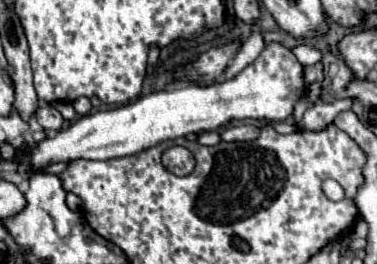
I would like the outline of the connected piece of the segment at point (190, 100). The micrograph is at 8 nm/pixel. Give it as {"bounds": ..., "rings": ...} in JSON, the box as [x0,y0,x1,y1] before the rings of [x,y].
{"bounds":[26,43,304,167],"rings":[[[270,43],[252,65],[242,69],[232,79],[218,79],[210,85],[190,83],[170,91],[156,91],[140,97],[136,103],[80,117],[72,127],[66,127],[38,143],[34,149],[28,149],[26,155],[32,155],[34,167],[68,161],[74,157],[126,157],[154,147],[156,143],[184,137],[188,133],[216,131],[220,127],[226,127],[230,121],[286,121],[288,117],[292,117],[294,105],[298,103],[298,99],[304,97],[304,93],[304,67],[296,59],[296,55],[284,45]]]}

